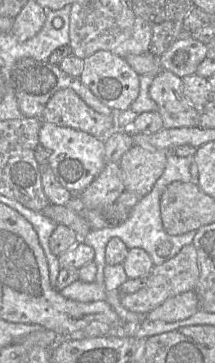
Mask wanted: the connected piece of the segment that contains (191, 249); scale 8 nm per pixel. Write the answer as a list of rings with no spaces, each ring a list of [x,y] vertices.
[[[193,244],[185,245],[176,256],[153,267],[143,288],[135,293],[122,295],[121,304],[131,312],[148,314],[168,298],[195,290],[198,279],[199,265],[196,249]]]

